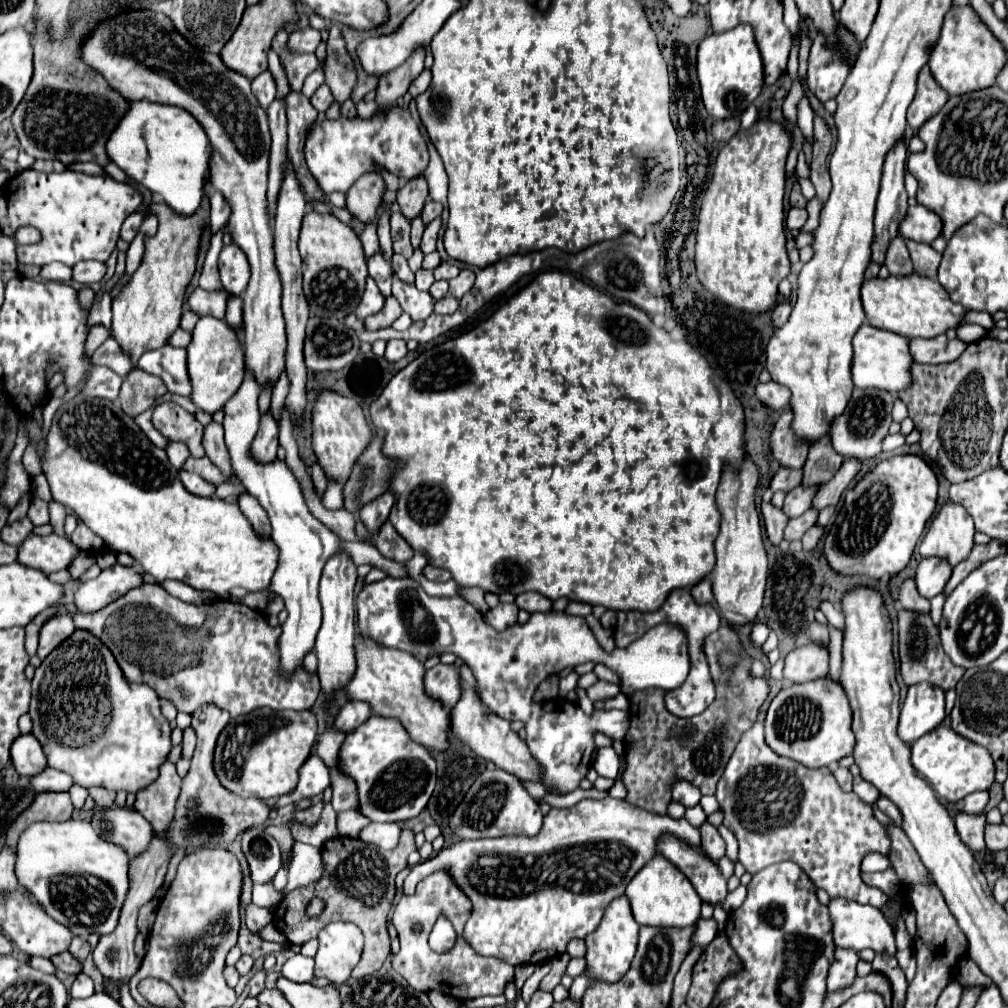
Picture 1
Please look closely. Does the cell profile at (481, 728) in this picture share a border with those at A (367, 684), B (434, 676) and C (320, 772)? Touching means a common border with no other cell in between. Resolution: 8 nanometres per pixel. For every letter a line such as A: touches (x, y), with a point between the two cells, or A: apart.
A: touches (449, 724)
B: touches (458, 699)
C: apart

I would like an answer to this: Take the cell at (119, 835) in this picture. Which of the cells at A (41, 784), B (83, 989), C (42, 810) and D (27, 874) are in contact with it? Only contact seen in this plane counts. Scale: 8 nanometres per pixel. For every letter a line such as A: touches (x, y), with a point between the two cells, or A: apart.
A: apart
B: apart
C: apart
D: touches (115, 843)

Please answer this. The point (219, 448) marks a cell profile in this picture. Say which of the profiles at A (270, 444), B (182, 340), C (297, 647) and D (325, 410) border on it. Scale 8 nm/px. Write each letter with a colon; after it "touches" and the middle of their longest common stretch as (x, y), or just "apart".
A: apart
B: apart
C: touches (226, 447)
D: apart

